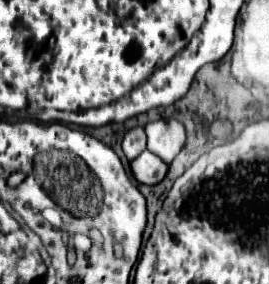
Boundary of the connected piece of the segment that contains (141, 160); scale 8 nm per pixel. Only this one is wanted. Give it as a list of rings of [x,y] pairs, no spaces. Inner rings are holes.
[[[149,150],[141,152],[131,164],[133,164],[131,170],[133,170],[135,178],[137,178],[141,184],[149,184],[149,186],[159,184],[159,182],[165,178],[167,168],[169,168],[159,156],[155,156],[155,154],[149,152]]]

